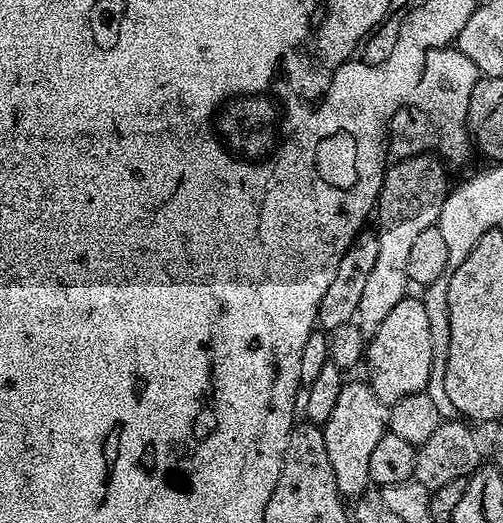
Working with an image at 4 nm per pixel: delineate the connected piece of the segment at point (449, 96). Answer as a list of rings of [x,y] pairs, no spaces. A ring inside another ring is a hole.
[[[458,47],[429,51],[417,87],[391,117],[389,149],[396,158],[414,157],[424,151],[444,162],[463,161],[473,153],[473,138],[467,128],[469,95],[480,79],[479,68]]]

